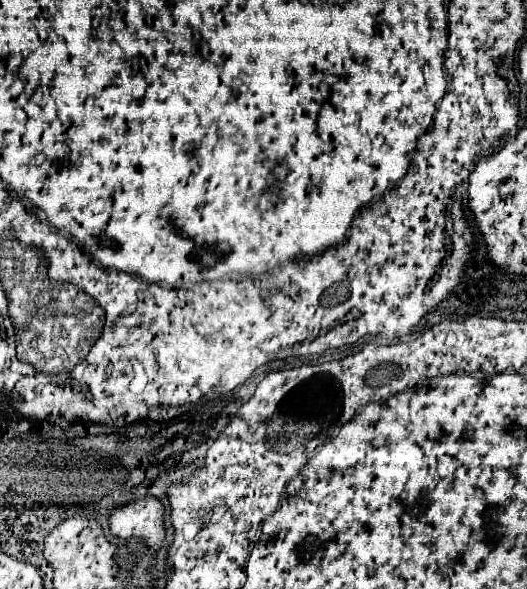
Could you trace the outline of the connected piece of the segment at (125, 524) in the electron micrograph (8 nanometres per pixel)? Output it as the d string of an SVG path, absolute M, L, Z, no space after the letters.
M145 496L129 506L121 506L111 512L111 534L119 538L139 538L151 548L161 548L163 528L163 506L157 498Z

